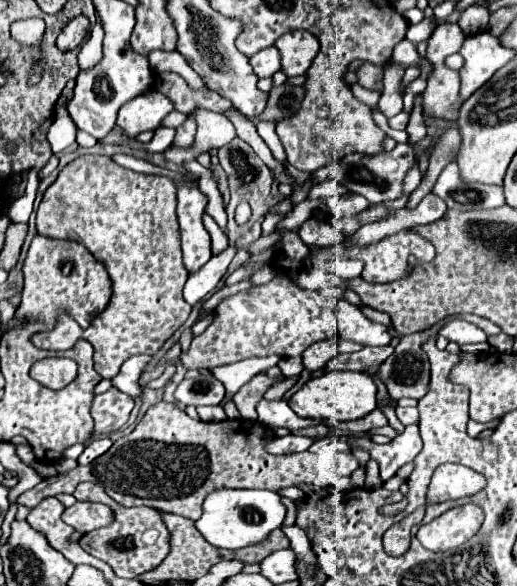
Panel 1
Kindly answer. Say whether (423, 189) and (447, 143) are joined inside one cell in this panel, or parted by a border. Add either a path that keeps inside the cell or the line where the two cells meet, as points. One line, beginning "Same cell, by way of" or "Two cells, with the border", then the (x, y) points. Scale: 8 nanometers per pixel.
Same cell, by way of (438, 166)

